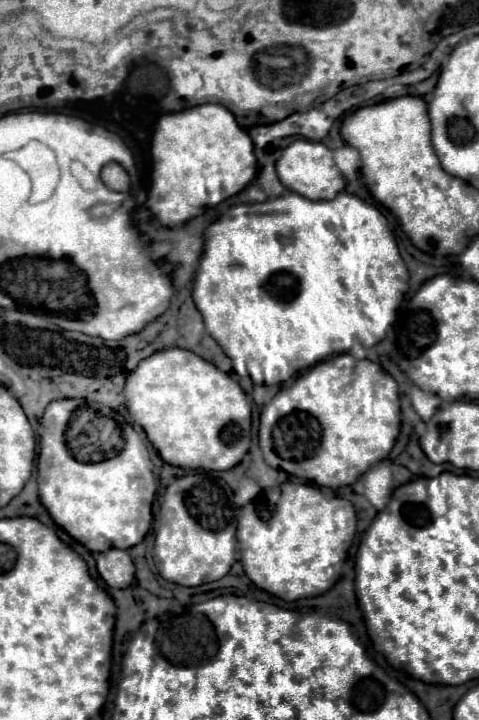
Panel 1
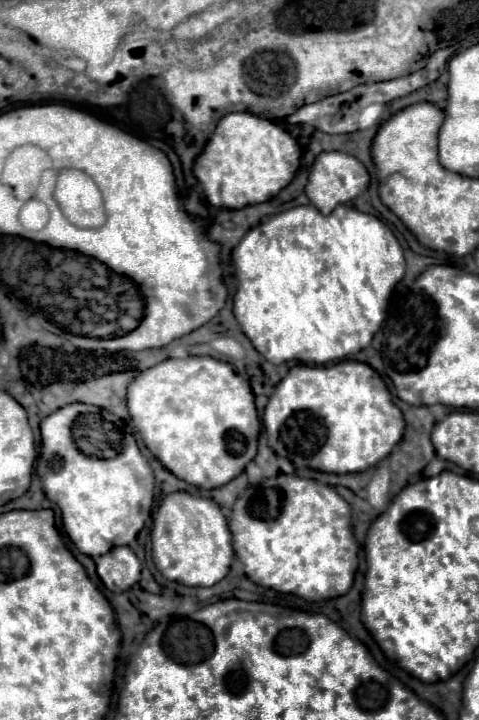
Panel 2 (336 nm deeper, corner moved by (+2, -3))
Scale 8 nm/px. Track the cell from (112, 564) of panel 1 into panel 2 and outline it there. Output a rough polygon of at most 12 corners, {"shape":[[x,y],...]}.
{"shape":[[129,547],[97,559],[109,591],[123,593],[139,581],[141,563]]}

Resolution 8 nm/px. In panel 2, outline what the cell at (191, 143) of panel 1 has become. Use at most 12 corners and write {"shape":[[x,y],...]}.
{"shape":[[229,113],[193,175],[209,205],[265,203],[299,169],[297,139]]}

